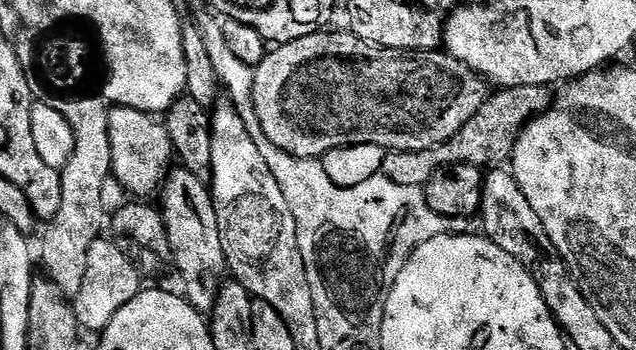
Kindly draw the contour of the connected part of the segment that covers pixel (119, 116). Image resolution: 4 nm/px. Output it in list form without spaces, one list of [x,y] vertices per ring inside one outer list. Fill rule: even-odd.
[[[116,106],[108,116],[108,140],[112,154],[112,176],[120,180],[127,195],[138,200],[150,200],[161,191],[175,157],[172,140],[165,125],[155,115],[145,114],[136,108]]]

